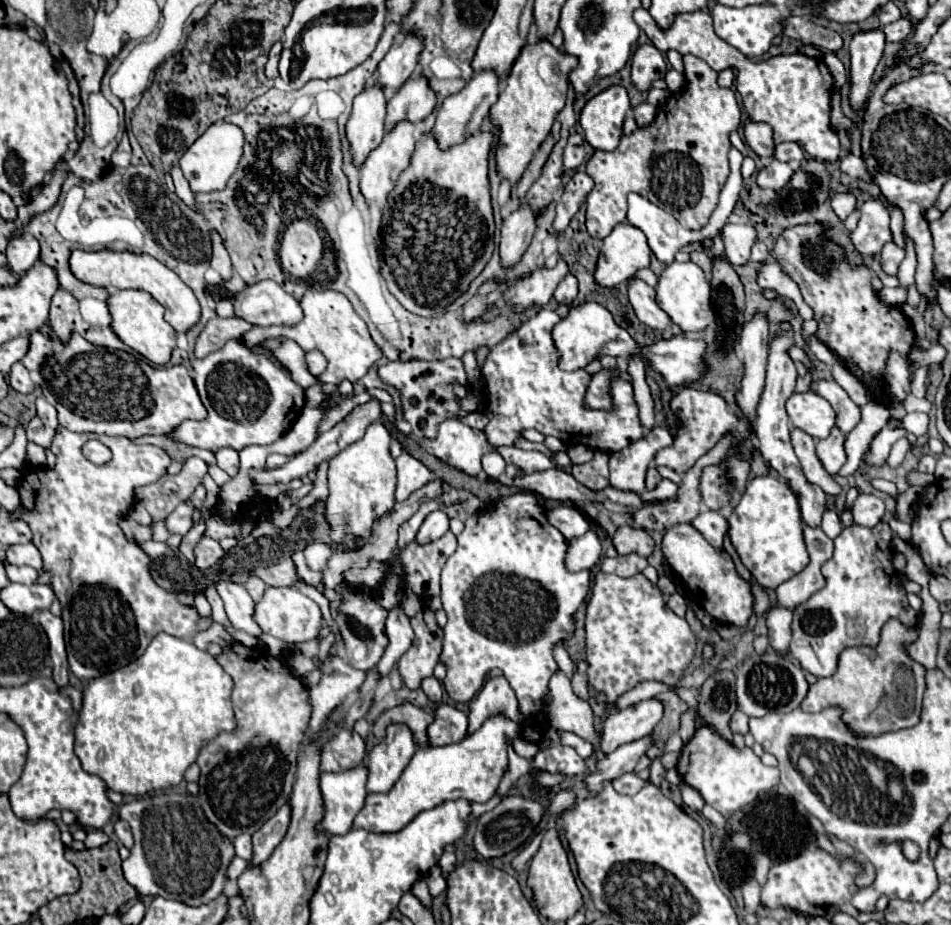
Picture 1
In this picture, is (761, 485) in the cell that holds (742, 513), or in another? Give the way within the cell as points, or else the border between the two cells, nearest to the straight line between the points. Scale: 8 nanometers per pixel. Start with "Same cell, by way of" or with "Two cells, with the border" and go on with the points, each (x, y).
Same cell, by way of (747, 506)

